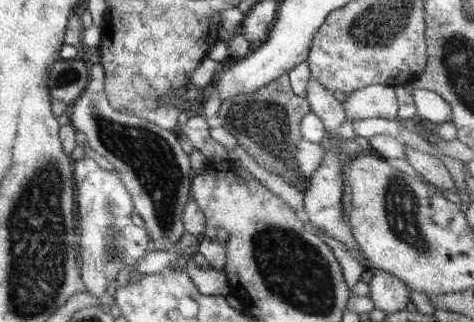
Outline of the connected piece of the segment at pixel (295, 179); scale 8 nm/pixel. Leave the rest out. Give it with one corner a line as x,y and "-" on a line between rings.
283,74
265,87
255,89
253,93
238,94
237,97
223,100
217,115
209,117
208,123
211,128
228,129
237,138
238,145
241,145
262,169
280,175
286,183
304,193
309,178
298,177
295,153
297,142
303,138
301,120
310,111
309,102
293,92
288,74

